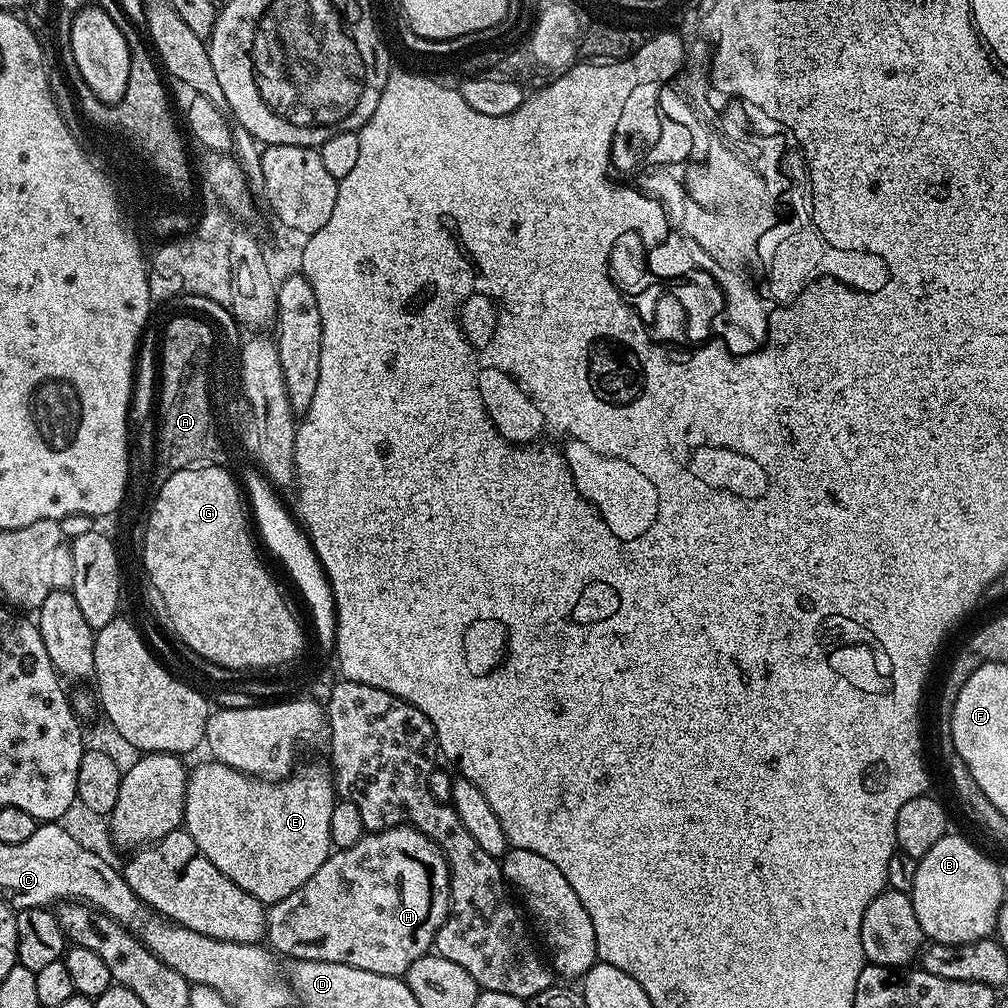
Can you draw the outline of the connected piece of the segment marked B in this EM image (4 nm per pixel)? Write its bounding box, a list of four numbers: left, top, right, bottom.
[911,834,1006,944]

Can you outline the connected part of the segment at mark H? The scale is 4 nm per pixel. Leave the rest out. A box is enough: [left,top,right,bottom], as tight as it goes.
[266,826,452,977]

